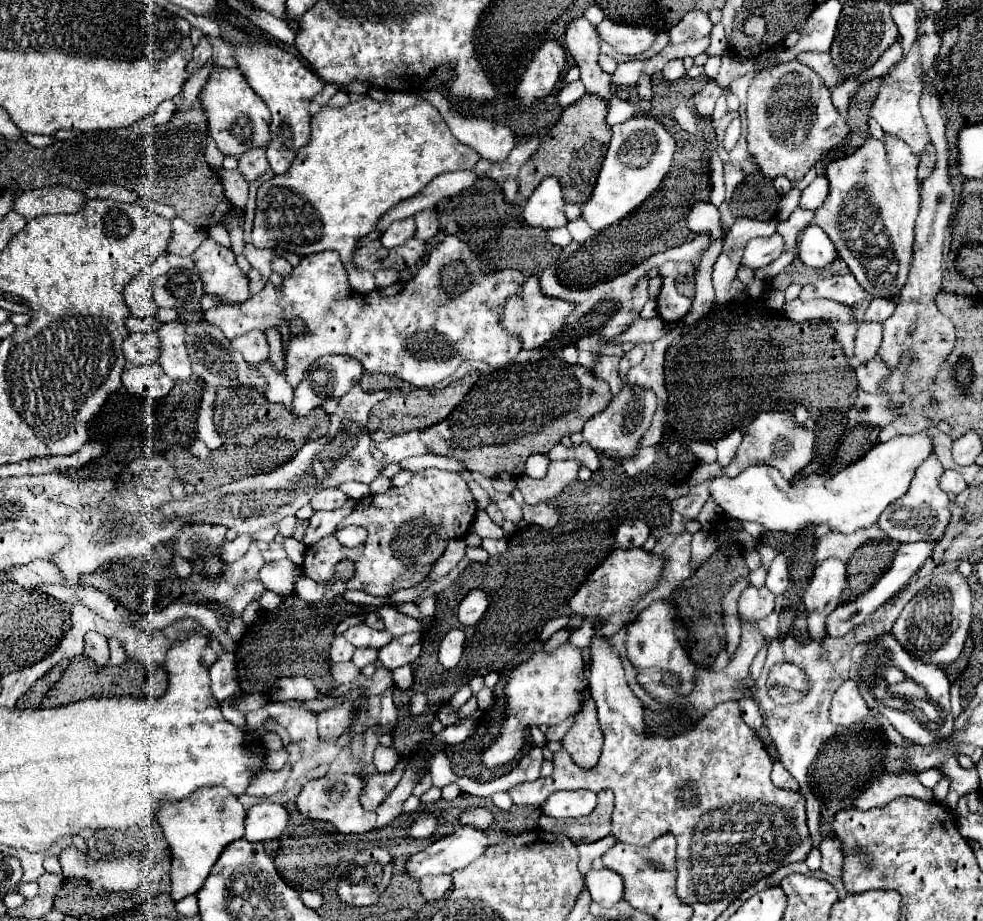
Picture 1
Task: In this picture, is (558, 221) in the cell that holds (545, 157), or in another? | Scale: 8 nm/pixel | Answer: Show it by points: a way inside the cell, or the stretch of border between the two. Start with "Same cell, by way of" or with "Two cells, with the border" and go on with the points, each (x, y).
Two cells, with the border (521, 204), (526, 201), (526, 198), (530, 197), (535, 187), (545, 177), (557, 178), (557, 181), (561, 184), (563, 199), (566, 204)

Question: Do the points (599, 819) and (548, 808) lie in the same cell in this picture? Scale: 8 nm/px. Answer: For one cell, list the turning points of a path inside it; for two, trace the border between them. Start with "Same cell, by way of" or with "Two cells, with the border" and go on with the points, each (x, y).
Two cells, with the border (542, 814), (557, 819), (584, 817), (585, 815), (588, 815), (590, 812), (593, 812), (595, 810), (598, 801), (597, 793)

